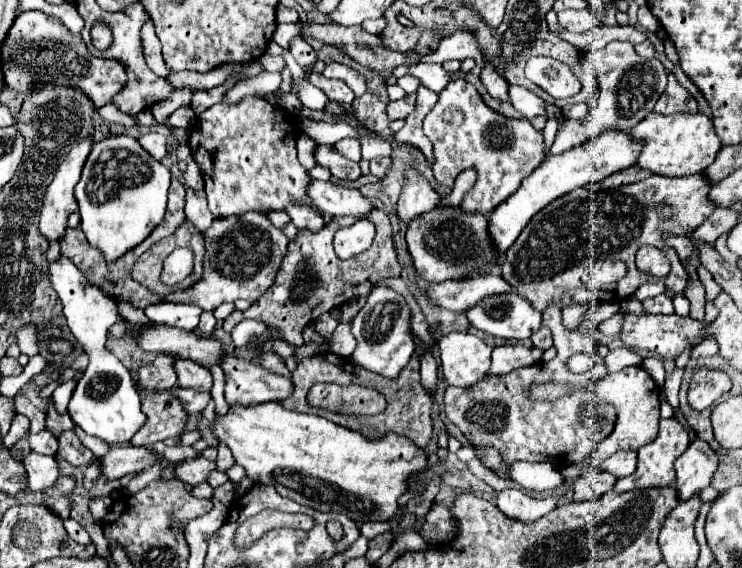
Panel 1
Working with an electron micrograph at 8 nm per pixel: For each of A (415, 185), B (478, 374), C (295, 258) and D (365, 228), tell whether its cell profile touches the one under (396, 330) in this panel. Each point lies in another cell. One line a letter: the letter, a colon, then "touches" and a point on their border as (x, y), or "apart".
A: apart
B: apart
C: touches (371, 289)
D: apart

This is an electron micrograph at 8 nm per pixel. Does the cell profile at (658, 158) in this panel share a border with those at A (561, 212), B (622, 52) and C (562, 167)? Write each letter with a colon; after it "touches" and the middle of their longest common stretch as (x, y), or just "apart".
A: touches (675, 177)
B: touches (639, 121)
C: touches (638, 148)

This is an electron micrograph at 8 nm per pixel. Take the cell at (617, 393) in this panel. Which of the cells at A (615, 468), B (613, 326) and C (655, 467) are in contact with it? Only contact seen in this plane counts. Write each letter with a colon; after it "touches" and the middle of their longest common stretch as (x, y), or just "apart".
A: touches (613, 453)
B: apart
C: touches (654, 438)

